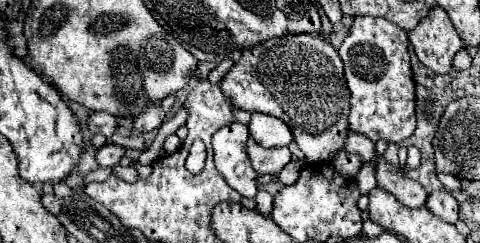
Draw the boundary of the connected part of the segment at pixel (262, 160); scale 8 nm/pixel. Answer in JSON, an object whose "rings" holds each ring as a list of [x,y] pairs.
{"rings":[[[252,138],[248,140],[248,158],[250,158],[250,164],[252,168],[258,172],[258,174],[278,174],[288,162],[290,162],[290,150],[286,146],[282,148],[262,148],[260,144],[256,144]]]}

